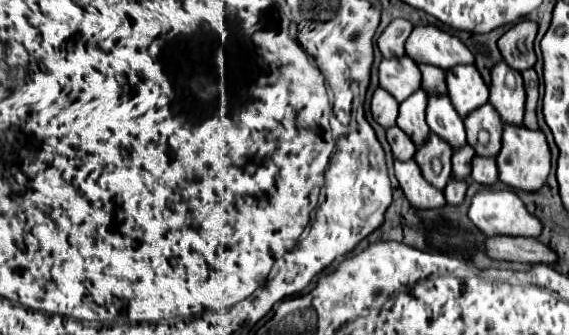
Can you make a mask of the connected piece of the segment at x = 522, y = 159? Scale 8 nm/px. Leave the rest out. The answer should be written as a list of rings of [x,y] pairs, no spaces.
[[[505,124],[503,146],[501,146],[501,152],[497,154],[497,166],[499,166],[499,180],[505,182],[507,186],[531,190],[531,192],[539,190],[551,170],[551,152],[549,152],[545,134],[541,130],[529,130],[525,126]]]

